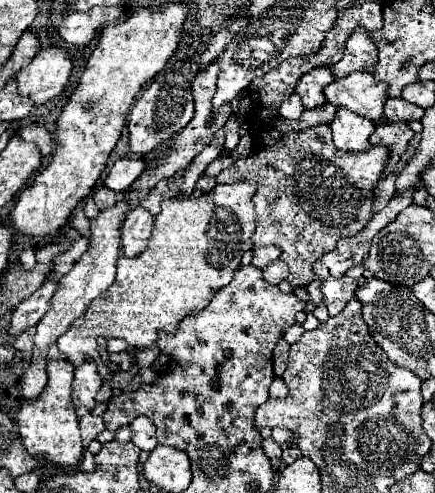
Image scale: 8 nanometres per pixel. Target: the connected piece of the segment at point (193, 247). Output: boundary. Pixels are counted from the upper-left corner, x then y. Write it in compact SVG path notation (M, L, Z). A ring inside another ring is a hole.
M254 183L216 185L210 193L188 199L164 199L162 211L156 215L156 225L148 247L138 257L120 257L116 263L116 279L104 295L94 299L88 311L56 341L68 361L94 359L102 377L96 401L110 399L108 367L98 353L98 339L124 339L136 349L150 347L158 339L158 331L172 335L180 321L202 311L212 295L226 287L234 271L240 267L244 251L252 249L250 235L254 231Z

